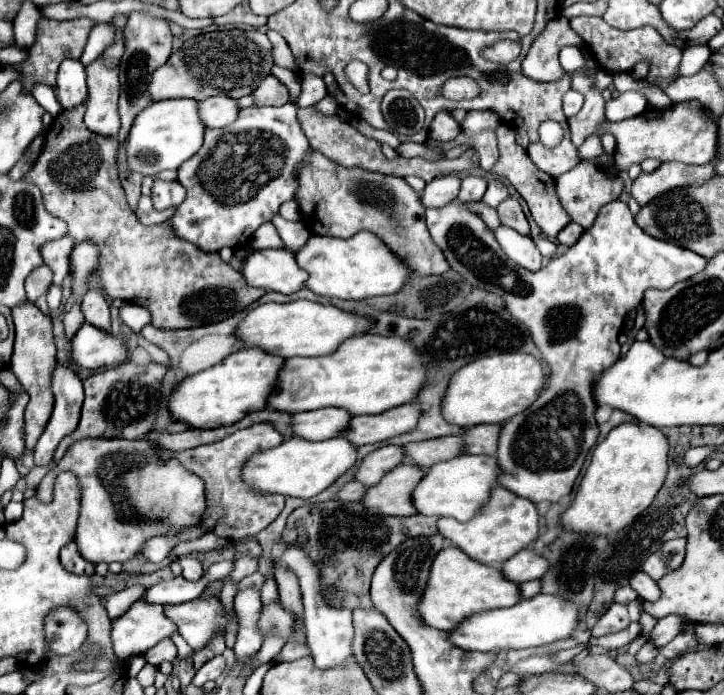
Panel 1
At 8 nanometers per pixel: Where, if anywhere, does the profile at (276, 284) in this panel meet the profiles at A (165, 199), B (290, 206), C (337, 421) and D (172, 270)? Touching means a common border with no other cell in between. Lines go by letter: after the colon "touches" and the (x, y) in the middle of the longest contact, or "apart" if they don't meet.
A: apart
B: apart
C: apart
D: touches (249, 284)

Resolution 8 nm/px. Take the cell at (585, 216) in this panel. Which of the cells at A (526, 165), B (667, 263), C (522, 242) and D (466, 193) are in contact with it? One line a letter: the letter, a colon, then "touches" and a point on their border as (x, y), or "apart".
A: touches (560, 201)
B: touches (598, 212)
C: apart
D: apart

